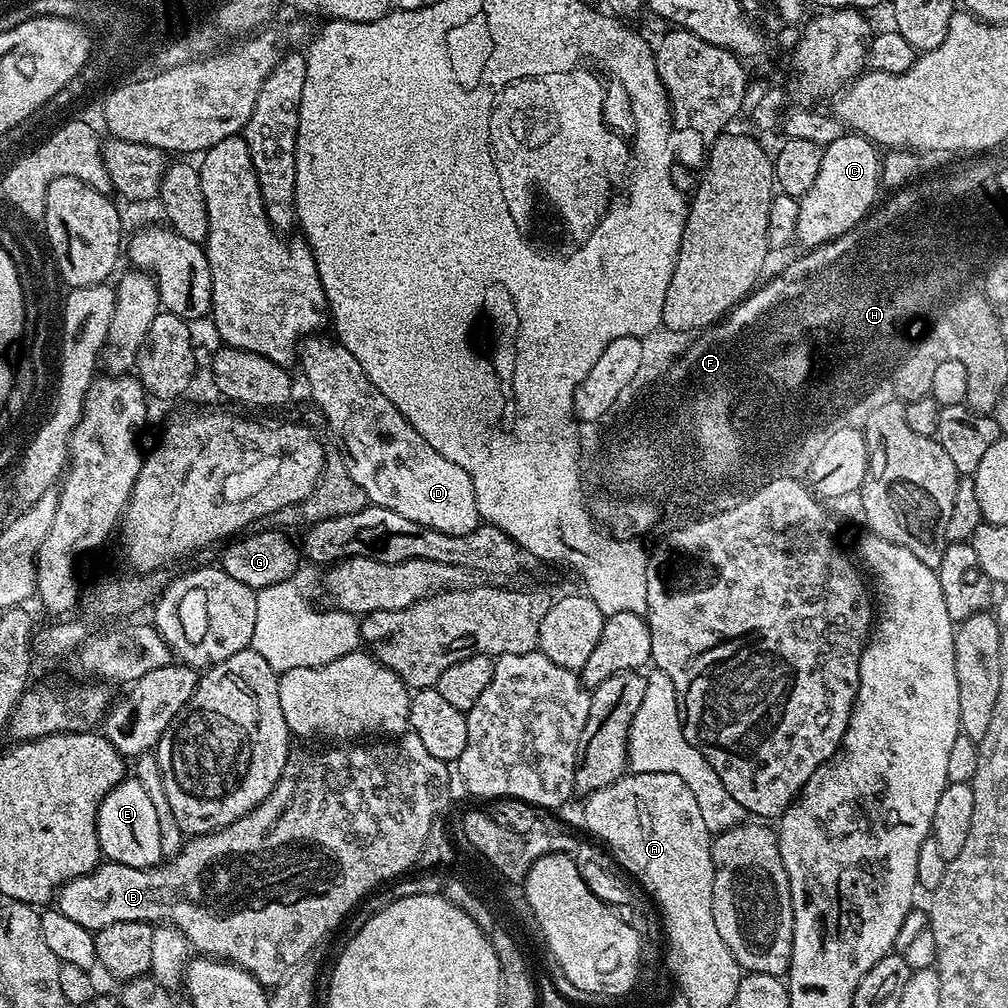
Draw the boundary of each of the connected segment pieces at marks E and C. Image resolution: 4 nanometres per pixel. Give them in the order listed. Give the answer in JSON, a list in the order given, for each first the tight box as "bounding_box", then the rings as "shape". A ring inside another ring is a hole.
[{"bounding_box":[96,778,161,868],"shape":[[[125,778],[114,785],[110,794],[106,794],[106,798],[100,803],[96,829],[101,853],[111,863],[135,868],[154,868],[161,863],[158,814],[140,780]]]},{"bounding_box":[796,134,881,250],"shape":[[[845,134],[823,145],[821,169],[813,186],[799,198],[796,240],[801,249],[809,250],[830,243],[864,221],[877,203],[876,191],[881,191],[881,153],[877,145],[859,134]]]}]

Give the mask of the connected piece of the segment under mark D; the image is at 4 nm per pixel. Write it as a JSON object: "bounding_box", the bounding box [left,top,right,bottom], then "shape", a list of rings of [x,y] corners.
{"bounding_box":[298,334,481,536],"shape":[[[313,334],[303,341],[298,348],[298,364],[304,367],[304,380],[308,383],[311,403],[330,416],[332,424],[344,434],[354,462],[356,480],[366,486],[372,496],[371,505],[393,510],[410,518],[410,522],[418,522],[422,526],[430,526],[442,534],[457,536],[470,534],[481,524],[478,514],[478,502],[474,498],[474,482],[470,482],[470,474],[454,465],[448,458],[434,450],[430,443],[418,434],[418,430],[388,398],[374,386],[372,379],[362,370],[358,358],[346,350],[346,346],[331,335]]]}

